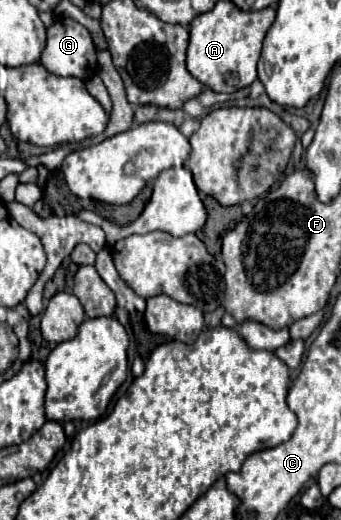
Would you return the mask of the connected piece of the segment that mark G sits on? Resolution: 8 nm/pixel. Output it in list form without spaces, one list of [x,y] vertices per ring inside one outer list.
[[[57,17],[53,25],[47,29],[47,47],[41,53],[41,65],[61,77],[77,77],[81,81],[87,81],[97,75],[97,49],[93,45],[91,33],[77,21],[69,17]]]

